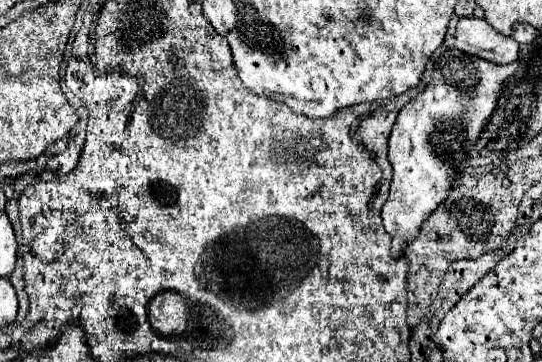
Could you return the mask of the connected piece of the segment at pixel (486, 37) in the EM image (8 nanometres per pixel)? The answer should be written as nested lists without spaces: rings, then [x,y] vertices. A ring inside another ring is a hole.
[[[463,16],[457,22],[455,46],[467,54],[479,56],[495,64],[511,64],[517,60],[519,44],[493,30],[489,22],[475,16]]]

